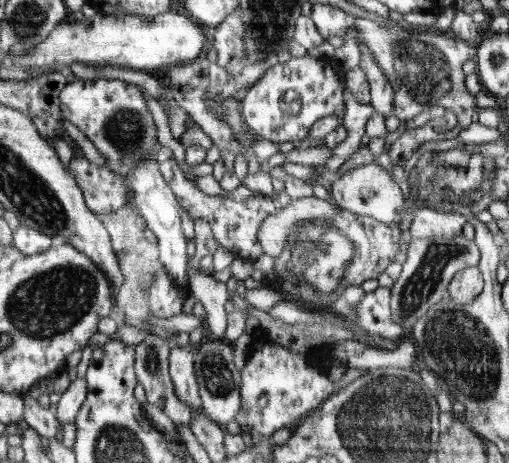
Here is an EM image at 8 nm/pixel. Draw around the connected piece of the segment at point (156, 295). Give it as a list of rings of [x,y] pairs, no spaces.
[[[161,267],[154,275],[149,287],[148,306],[150,312],[157,317],[170,318],[182,313],[183,303],[190,295],[185,288],[178,286],[166,269]]]

